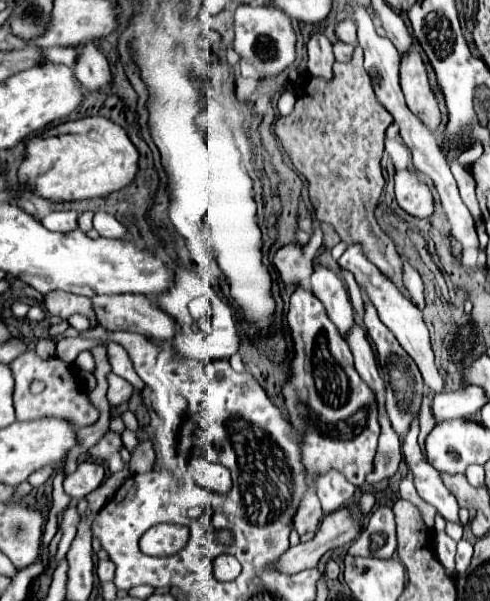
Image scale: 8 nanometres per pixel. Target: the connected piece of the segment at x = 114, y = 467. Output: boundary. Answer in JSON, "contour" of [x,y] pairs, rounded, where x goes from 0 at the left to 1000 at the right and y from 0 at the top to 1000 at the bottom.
{"contour":[[[220,714],[220,717],[208,724],[208,730],[204,730],[192,744],[184,744],[184,747],[176,750],[176,757],[188,760],[188,764],[216,767],[220,777],[224,777],[224,784],[229,784],[229,787],[241,787],[241,784],[253,780],[253,770],[249,770],[245,754],[241,754],[245,744],[249,744],[245,724]]]}

